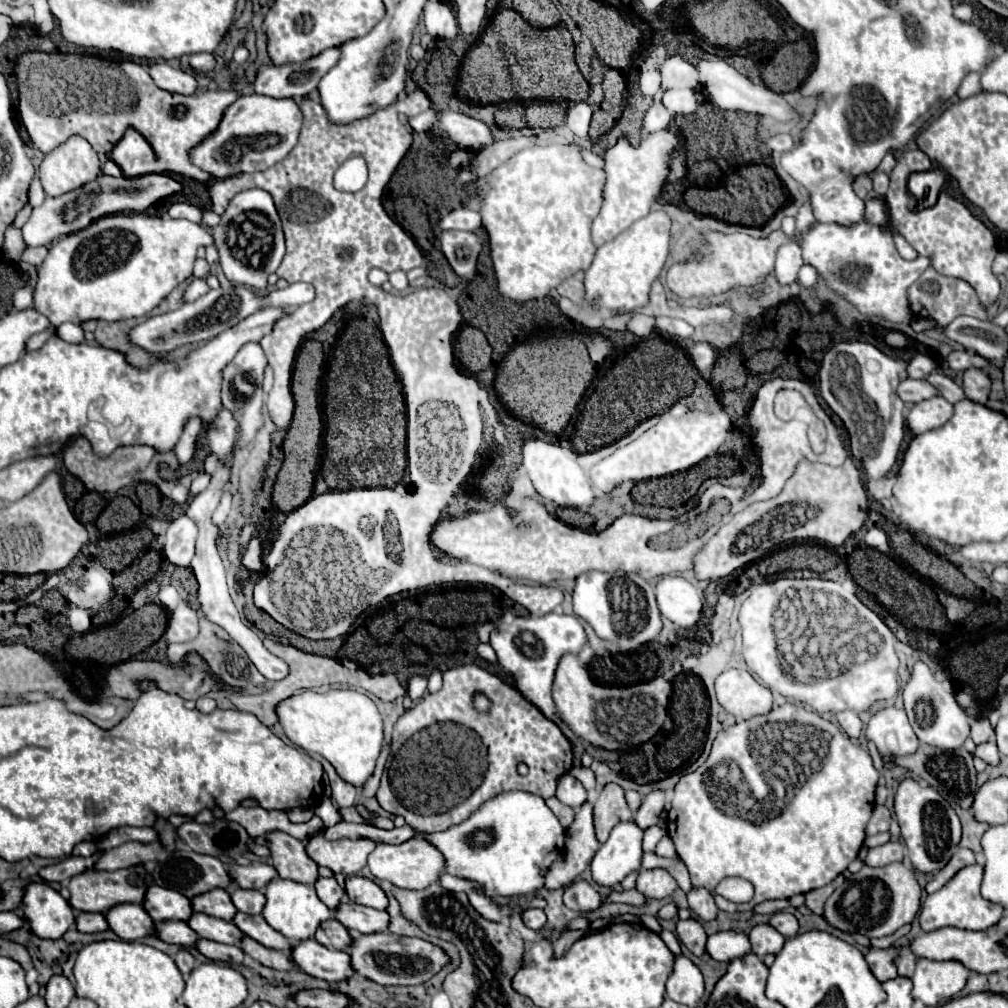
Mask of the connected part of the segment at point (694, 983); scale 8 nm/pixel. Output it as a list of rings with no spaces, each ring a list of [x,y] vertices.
[[[677,955],[673,961],[673,973],[667,979],[667,997],[695,1007],[703,995],[703,975],[699,967],[685,955]]]

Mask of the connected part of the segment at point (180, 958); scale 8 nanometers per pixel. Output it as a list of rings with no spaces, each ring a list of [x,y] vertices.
[[[179,949],[179,953],[175,955],[175,965],[179,967],[179,971],[183,975],[187,975],[195,967],[195,959],[193,959],[193,955],[187,949]]]

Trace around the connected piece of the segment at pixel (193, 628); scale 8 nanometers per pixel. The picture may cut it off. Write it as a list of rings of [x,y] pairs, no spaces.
[[[181,605],[175,613],[171,613],[165,639],[167,643],[183,643],[191,641],[199,635],[199,615],[189,609],[187,605]]]

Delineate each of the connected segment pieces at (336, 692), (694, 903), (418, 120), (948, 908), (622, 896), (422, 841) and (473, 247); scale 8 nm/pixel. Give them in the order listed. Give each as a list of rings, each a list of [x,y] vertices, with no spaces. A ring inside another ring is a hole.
[[[303,689],[277,705],[277,717],[293,745],[323,755],[351,785],[361,787],[371,777],[383,747],[383,723],[377,705],[367,695],[351,689],[329,689],[327,693]]]
[[[693,887],[689,893],[687,893],[687,899],[689,899],[689,907],[691,911],[695,911],[701,921],[711,921],[715,919],[717,915],[717,905],[715,905],[715,899],[713,899],[713,893],[705,887]]]
[[[429,109],[429,111],[425,111],[425,113],[421,113],[421,115],[415,115],[415,117],[409,117],[409,125],[413,127],[413,131],[429,131],[431,129],[431,125],[433,125],[433,121],[435,121],[435,111],[433,109]]]
[[[973,863],[973,865],[959,869],[953,875],[953,879],[949,883],[945,883],[939,891],[927,895],[923,901],[923,907],[919,911],[921,929],[925,933],[931,933],[935,929],[951,925],[951,927],[959,927],[959,929],[983,931],[983,929],[989,929],[991,925],[995,925],[1003,917],[1005,909],[999,903],[993,903],[993,901],[987,901],[981,897],[981,893],[979,893],[981,877],[983,877],[983,867],[979,863]]]
[[[629,889],[629,891],[611,891],[607,895],[609,903],[631,903],[631,905],[643,905],[645,897],[637,891],[637,889]]]
[[[423,833],[399,845],[379,843],[369,855],[369,869],[377,879],[391,881],[395,887],[401,889],[427,889],[431,883],[437,883],[439,877],[447,871],[445,857],[439,853],[439,849],[433,843],[427,841]]]
[[[445,231],[441,237],[441,249],[459,277],[471,277],[475,273],[477,257],[481,253],[481,239],[475,233]]]

